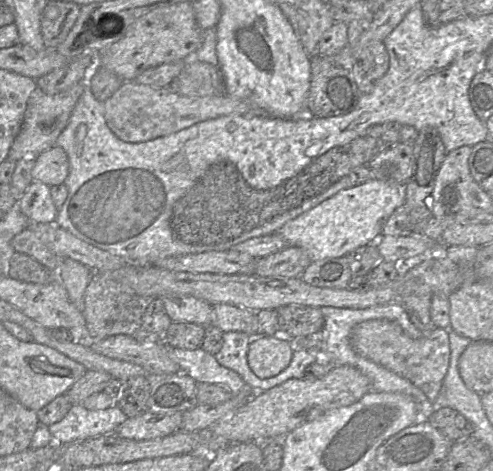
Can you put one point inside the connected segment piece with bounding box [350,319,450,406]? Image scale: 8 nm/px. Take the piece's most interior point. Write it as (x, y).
(424, 361)

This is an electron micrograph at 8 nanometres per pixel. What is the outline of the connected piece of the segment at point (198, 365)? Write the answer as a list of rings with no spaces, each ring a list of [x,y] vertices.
[[[168,345],[168,355],[197,383],[227,386],[233,395],[246,390],[246,383],[239,374],[219,364],[214,355],[202,348],[180,349]]]

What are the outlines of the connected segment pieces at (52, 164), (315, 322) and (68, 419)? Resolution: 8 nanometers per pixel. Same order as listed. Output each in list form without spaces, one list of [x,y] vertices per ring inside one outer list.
[[[54,145],[36,157],[32,179],[48,186],[59,185],[66,180],[69,168],[66,152],[58,145]]]
[[[289,304],[276,309],[279,334],[290,339],[301,339],[318,333],[324,325],[320,307]]]
[[[73,404],[62,420],[48,426],[53,443],[68,445],[88,438],[113,433],[128,417],[117,405],[103,410],[88,410]]]

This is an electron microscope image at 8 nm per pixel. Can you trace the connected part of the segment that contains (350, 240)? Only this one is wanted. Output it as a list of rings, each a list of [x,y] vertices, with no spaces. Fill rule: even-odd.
[[[371,179],[366,183],[343,189],[309,211],[287,222],[278,232],[286,241],[287,247],[298,247],[307,253],[311,262],[325,258],[345,257],[355,249],[376,243],[383,227],[393,212],[405,203],[406,184],[388,183]]]

